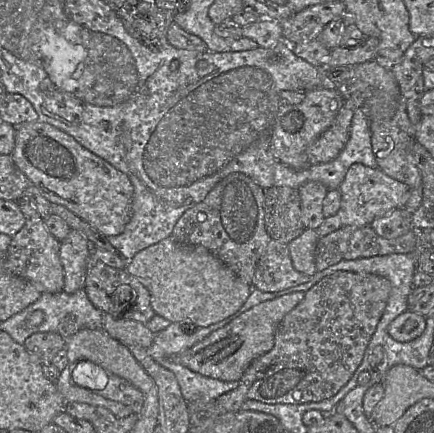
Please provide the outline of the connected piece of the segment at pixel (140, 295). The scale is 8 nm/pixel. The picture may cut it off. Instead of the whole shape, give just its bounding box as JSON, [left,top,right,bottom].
[85,255,155,326]

